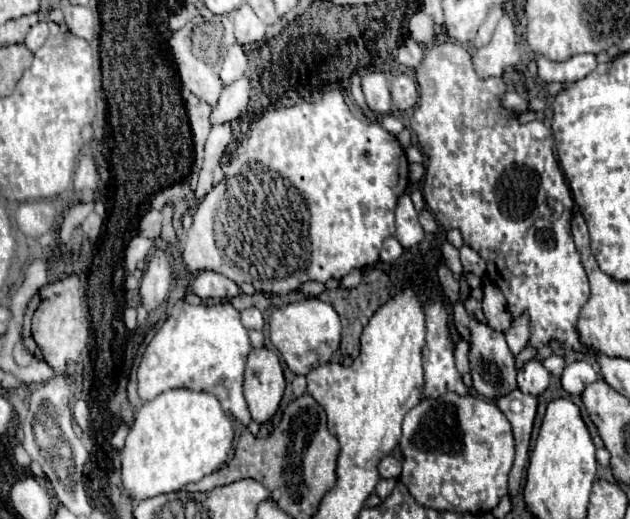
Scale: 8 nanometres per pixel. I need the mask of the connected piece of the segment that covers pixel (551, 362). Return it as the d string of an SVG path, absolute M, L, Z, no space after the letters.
M551 355L551 357L547 357L547 359L543 361L543 365L545 365L545 369L547 369L549 373L561 375L561 371L565 369L565 359L563 359L561 355Z

